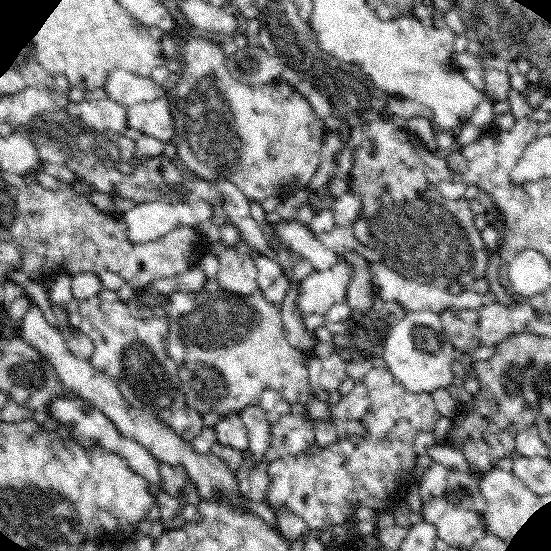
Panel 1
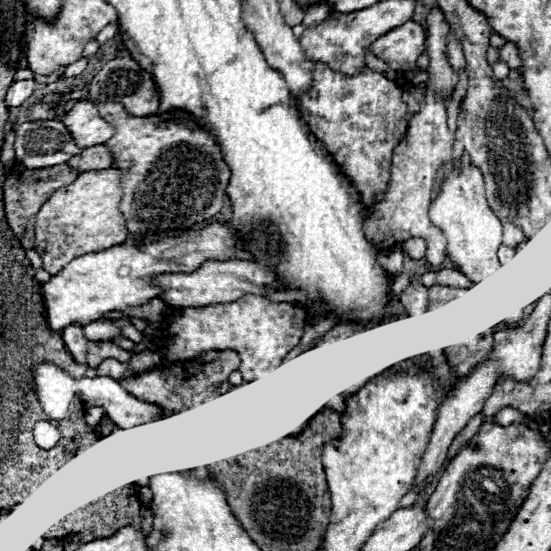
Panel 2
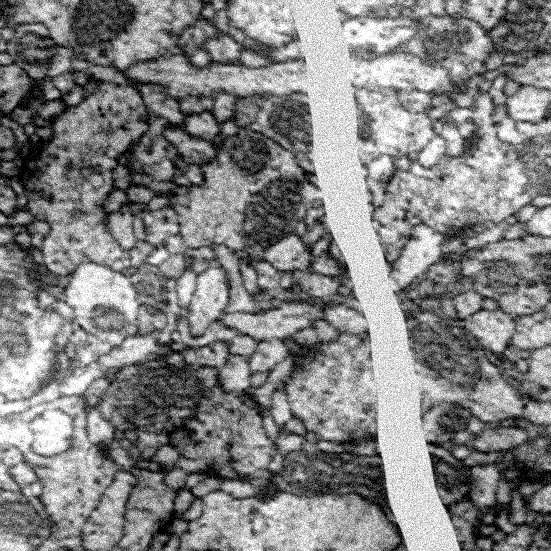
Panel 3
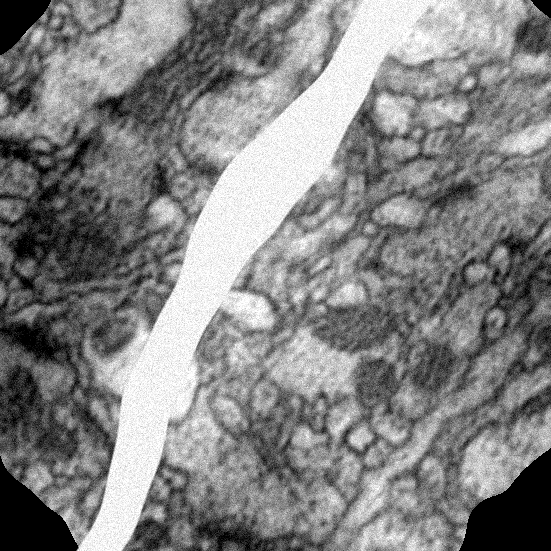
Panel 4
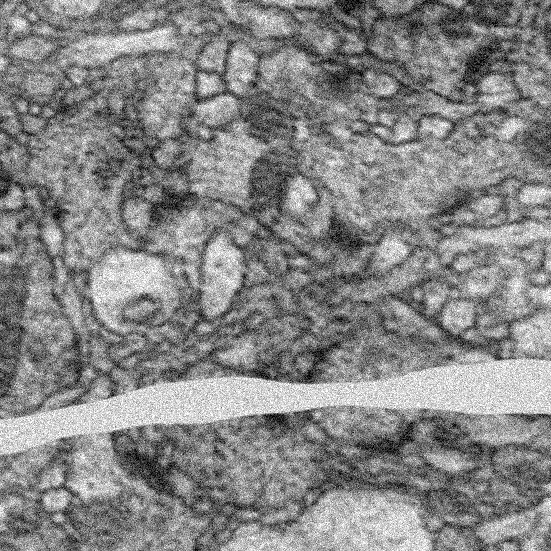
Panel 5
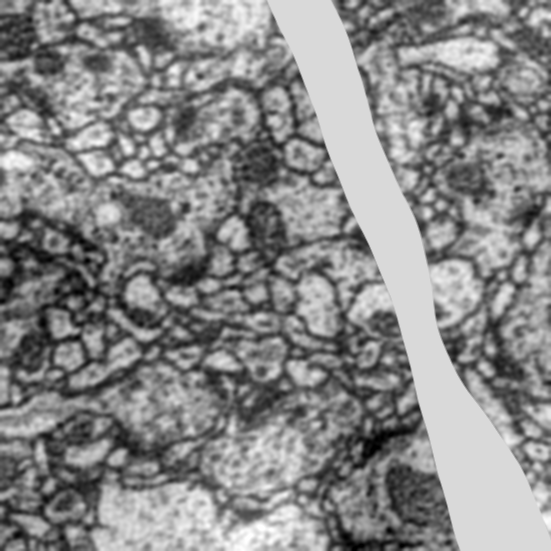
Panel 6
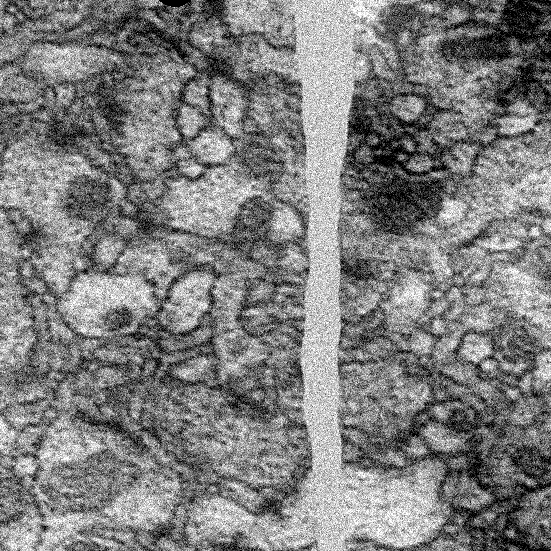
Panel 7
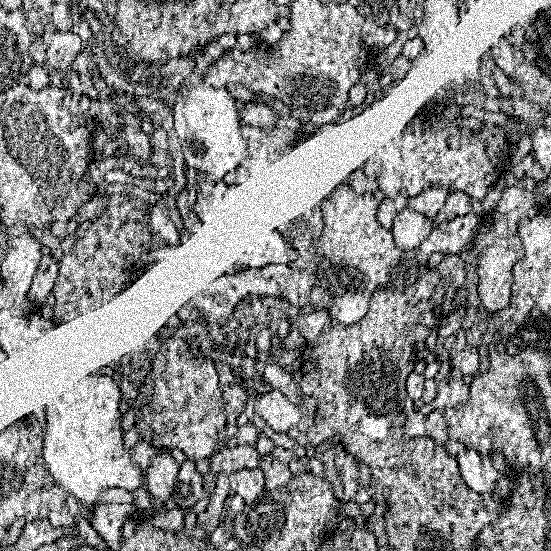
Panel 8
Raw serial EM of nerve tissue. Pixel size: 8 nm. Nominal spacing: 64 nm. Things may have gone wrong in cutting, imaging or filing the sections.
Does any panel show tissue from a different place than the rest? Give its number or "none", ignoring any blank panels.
2

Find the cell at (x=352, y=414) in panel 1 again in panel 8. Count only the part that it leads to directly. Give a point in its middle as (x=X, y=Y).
(x=258, y=115)

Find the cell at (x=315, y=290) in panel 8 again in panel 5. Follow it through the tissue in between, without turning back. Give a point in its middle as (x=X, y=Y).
(x=292, y=231)

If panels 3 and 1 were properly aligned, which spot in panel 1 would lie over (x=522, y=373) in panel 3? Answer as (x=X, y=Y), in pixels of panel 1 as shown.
(x=160, y=63)

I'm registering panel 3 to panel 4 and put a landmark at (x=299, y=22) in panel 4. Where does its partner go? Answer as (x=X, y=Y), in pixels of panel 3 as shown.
(x=504, y=416)

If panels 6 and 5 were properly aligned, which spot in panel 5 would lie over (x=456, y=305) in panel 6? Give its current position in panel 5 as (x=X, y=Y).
(x=115, y=309)

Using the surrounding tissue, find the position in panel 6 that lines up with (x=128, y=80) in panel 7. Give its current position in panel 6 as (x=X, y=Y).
(x=418, y=71)

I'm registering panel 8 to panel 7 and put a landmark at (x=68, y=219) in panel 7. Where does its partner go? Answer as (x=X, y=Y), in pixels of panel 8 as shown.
(x=289, y=76)

